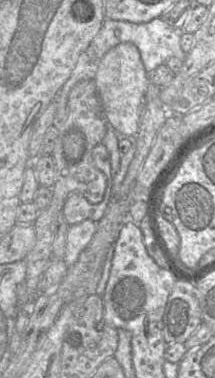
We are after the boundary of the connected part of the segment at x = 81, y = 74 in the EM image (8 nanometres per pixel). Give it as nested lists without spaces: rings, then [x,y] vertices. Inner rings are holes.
[[[161,17],[140,24],[105,19],[98,33],[79,56],[71,75],[56,96],[57,106],[59,106],[64,98],[66,98],[66,100],[68,99],[70,91],[79,82],[83,80],[94,80],[101,59],[111,48],[121,43],[132,43],[138,48],[147,73],[153,72],[159,65],[165,64],[171,57],[184,61],[186,53],[182,50],[180,45],[182,33],[182,29],[169,26]]]

